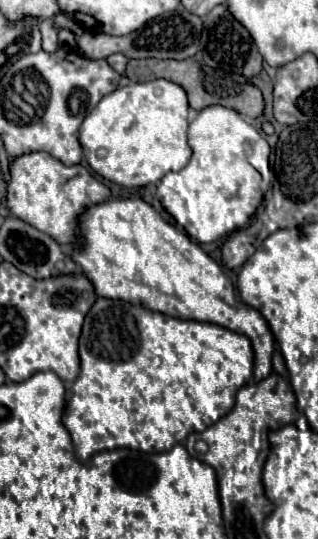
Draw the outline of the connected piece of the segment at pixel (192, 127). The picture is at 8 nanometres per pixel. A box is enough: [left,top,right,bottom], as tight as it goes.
[157,105,271,243]

